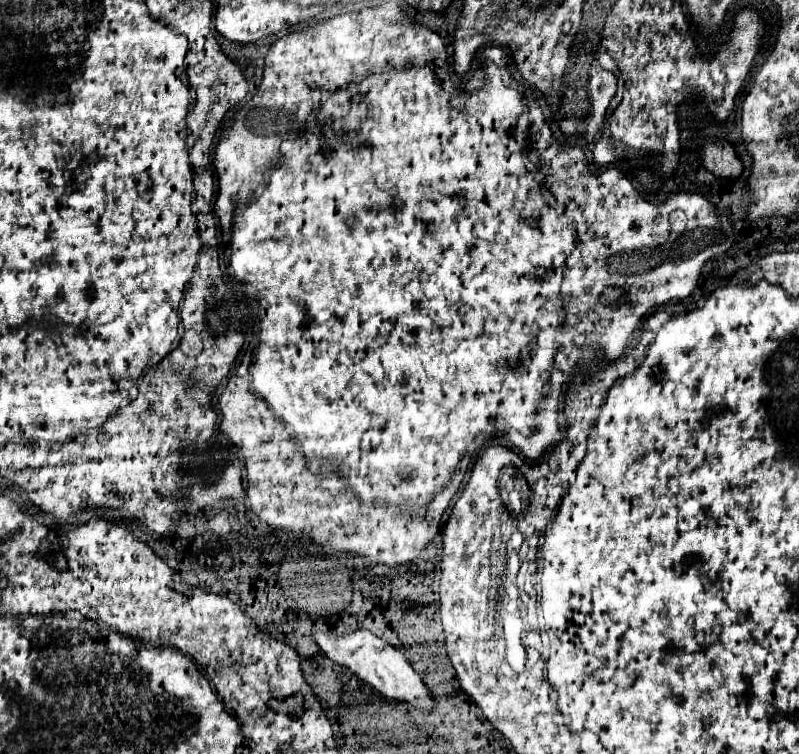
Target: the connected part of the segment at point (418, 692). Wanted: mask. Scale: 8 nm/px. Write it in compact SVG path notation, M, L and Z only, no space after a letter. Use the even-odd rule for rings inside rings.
M313 631L313 639L331 661L349 667L359 679L373 685L381 695L397 701L407 701L425 713L429 713L435 707L431 691L425 687L421 677L413 671L405 655L399 649L375 637L371 631L355 631L347 635L337 635L335 631Z

